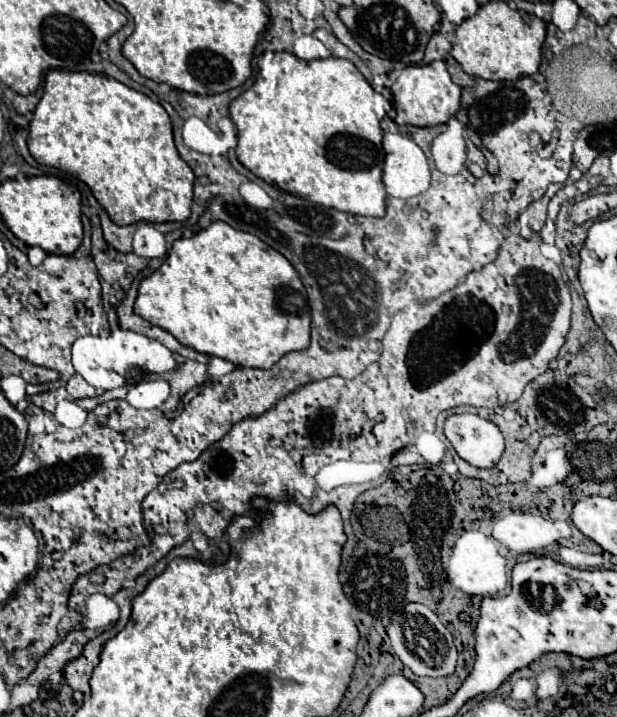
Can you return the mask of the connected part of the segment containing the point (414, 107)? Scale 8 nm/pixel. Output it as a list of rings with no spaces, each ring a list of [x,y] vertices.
[[[437,60],[431,64],[409,65],[398,73],[397,80],[391,86],[393,106],[396,110],[394,121],[398,125],[433,127],[445,124],[459,110],[461,88],[451,80],[445,62]]]

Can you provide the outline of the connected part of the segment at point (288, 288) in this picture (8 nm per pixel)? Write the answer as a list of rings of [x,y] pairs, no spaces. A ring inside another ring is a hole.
[[[213,222],[209,228],[193,234],[193,238],[179,238],[173,242],[161,268],[141,280],[133,310],[153,326],[169,330],[183,346],[201,354],[219,356],[241,368],[269,370],[281,356],[309,346],[311,310],[297,270],[283,254],[261,242],[257,236],[233,230],[225,222]]]

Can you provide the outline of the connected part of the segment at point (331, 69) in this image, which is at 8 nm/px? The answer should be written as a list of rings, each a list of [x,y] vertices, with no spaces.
[[[265,52],[259,60],[259,76],[255,84],[237,96],[229,108],[231,120],[239,130],[237,158],[257,178],[283,192],[353,216],[385,214],[387,194],[381,182],[385,154],[381,146],[383,130],[380,123],[392,104],[371,88],[349,60],[327,58],[307,62],[291,52]]]

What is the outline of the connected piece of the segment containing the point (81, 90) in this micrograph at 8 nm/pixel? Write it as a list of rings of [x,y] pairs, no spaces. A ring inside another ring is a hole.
[[[51,70],[45,76],[43,98],[29,124],[29,152],[39,164],[59,168],[85,182],[115,224],[185,222],[191,216],[195,174],[181,160],[171,132],[171,120],[159,102],[131,90],[105,74]]]

